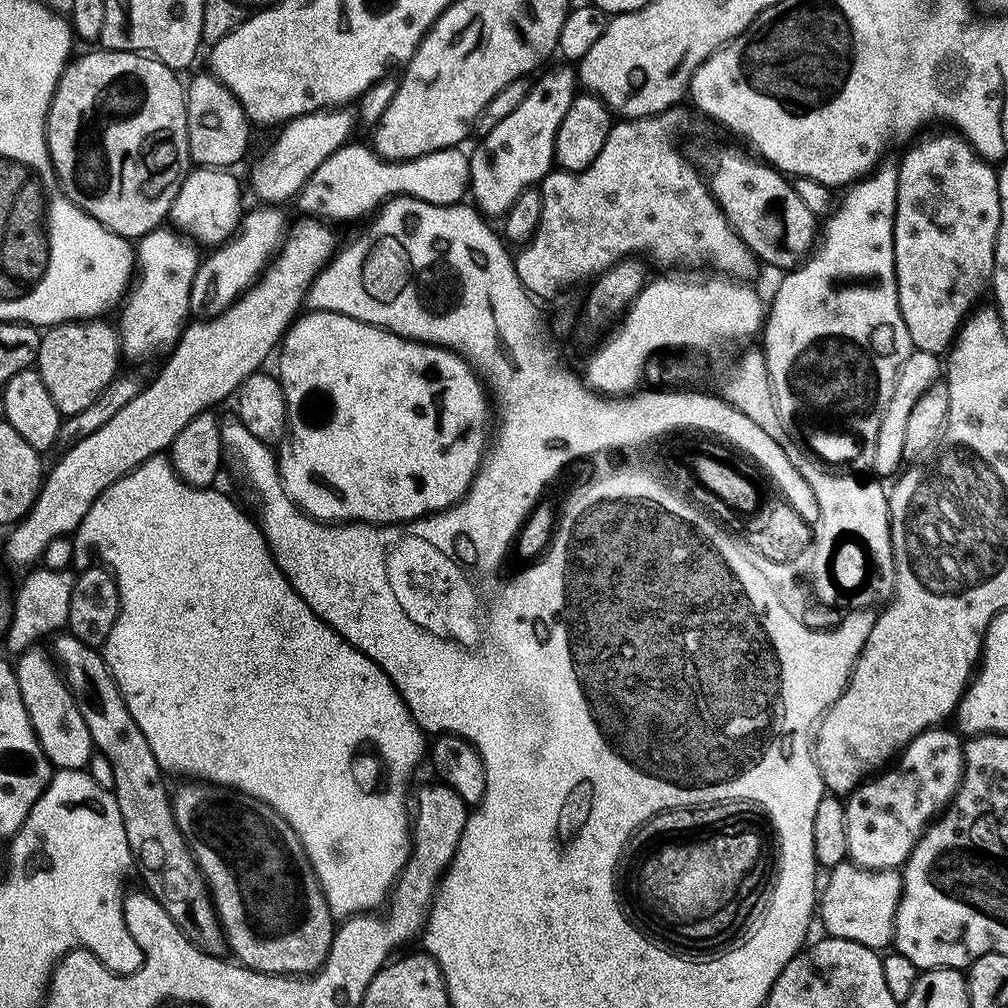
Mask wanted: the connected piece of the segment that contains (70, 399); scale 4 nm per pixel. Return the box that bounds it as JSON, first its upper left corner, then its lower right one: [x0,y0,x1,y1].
[34,318,121,417]

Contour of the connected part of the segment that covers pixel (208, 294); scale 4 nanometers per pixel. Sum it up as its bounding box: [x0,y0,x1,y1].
[190,206,286,318]

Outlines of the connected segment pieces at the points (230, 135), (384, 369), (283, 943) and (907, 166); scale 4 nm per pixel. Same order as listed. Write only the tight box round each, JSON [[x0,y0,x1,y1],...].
[[186,76,250,169],[278,310,490,526],[171,782,334,977],[894,134,1000,354]]

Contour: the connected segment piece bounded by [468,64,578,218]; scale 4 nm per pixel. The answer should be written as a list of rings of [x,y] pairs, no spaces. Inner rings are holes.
[[[568,64],[562,66],[542,75],[536,84],[534,82],[517,109],[504,121],[498,122],[490,134],[481,137],[476,142],[476,148],[469,153],[470,194],[483,215],[503,217],[518,194],[531,184],[541,183],[553,169],[554,139],[557,138],[558,126],[578,92],[575,69]]]

